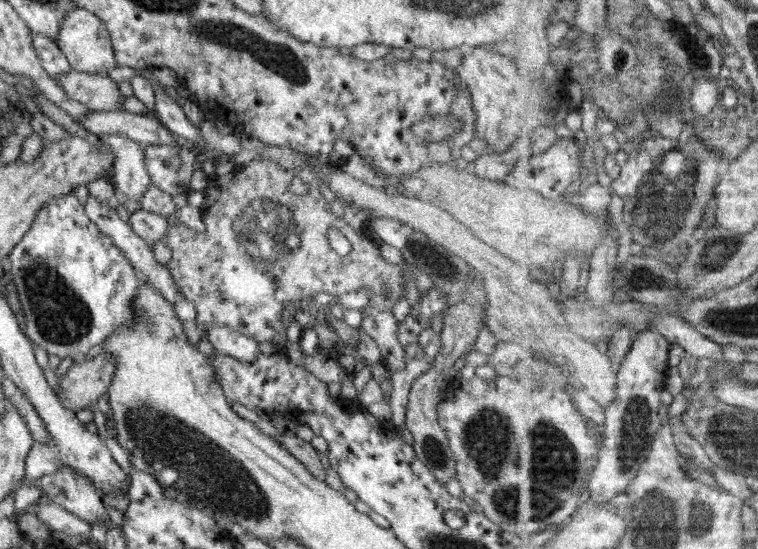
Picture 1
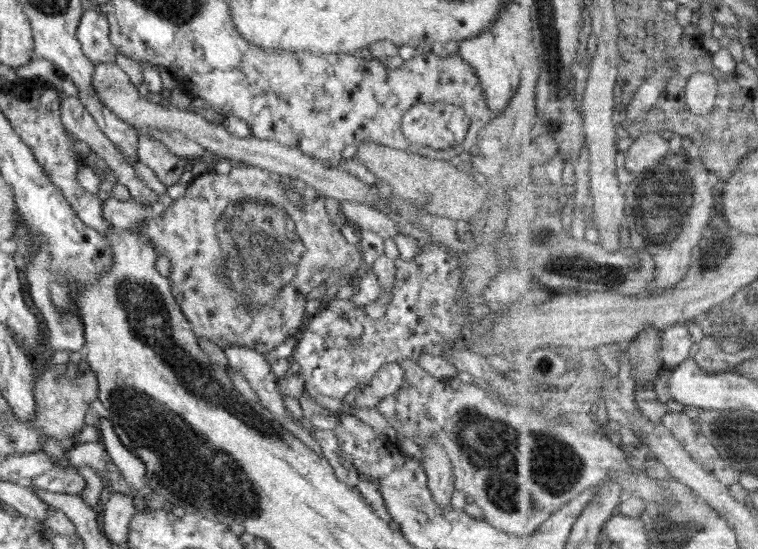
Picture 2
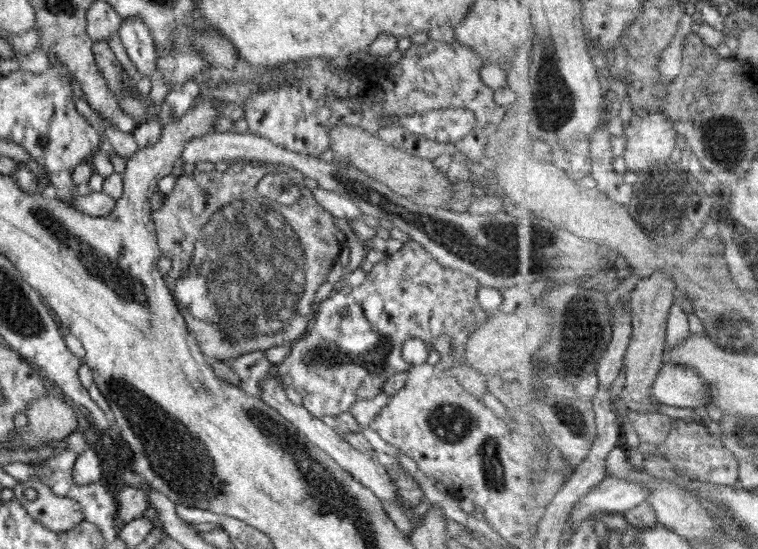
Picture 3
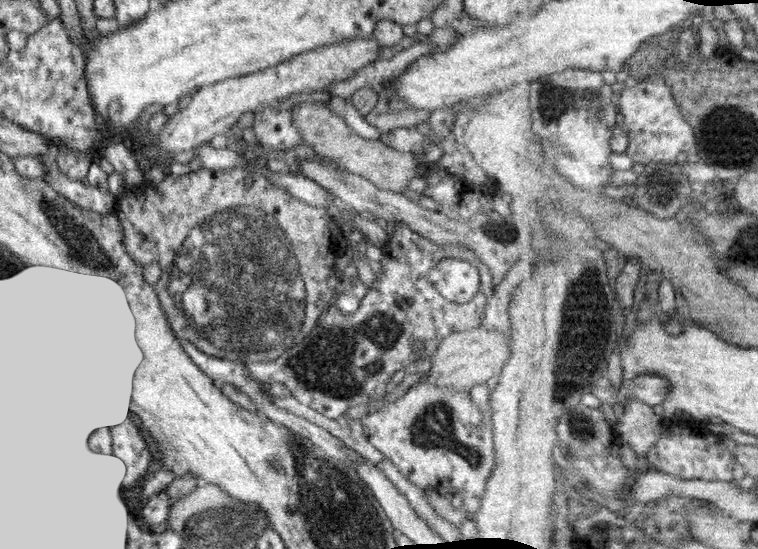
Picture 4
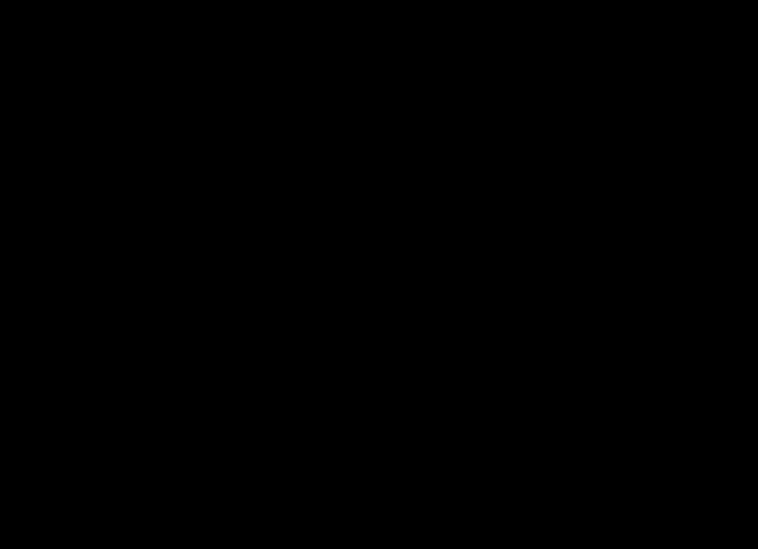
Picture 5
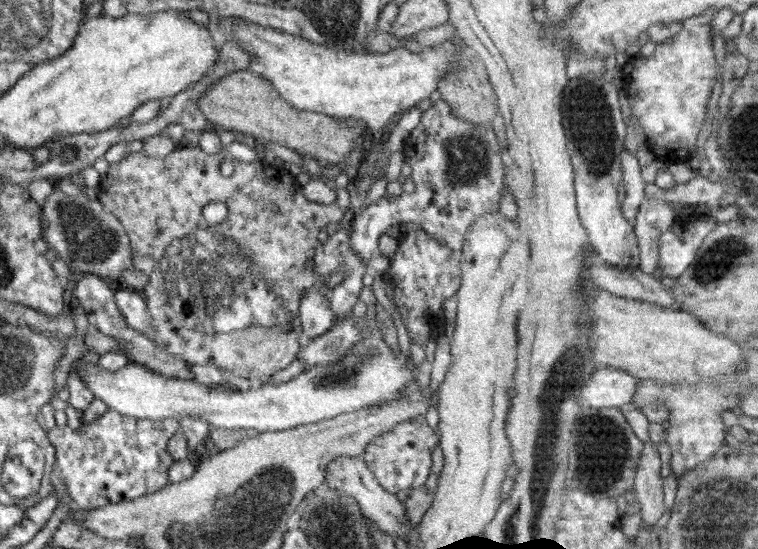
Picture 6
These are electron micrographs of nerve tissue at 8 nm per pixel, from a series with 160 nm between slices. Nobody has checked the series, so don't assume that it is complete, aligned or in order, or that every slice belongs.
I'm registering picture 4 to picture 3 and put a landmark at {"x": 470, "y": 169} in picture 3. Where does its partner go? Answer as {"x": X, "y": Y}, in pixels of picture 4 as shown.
{"x": 467, "y": 167}

